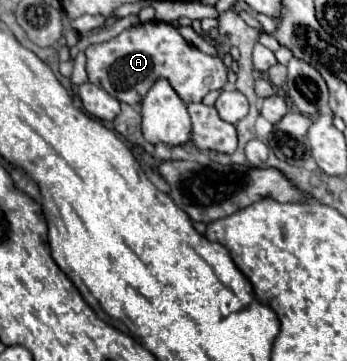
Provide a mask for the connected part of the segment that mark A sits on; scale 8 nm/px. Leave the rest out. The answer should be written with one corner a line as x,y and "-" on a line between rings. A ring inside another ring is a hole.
166,22
136,24
104,44
88,46
86,58
88,58
86,60
88,82
96,84
98,88
104,88
110,96
130,106
140,104
146,92
152,88
152,84
160,78
166,78
186,104
202,102
202,98
210,90
222,90
228,84
224,62
218,56
212,58
200,52
196,46
188,44
176,32
176,28
172,28
-
112,66
114,70
110,74

